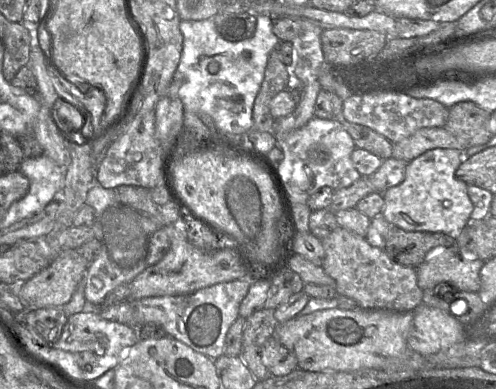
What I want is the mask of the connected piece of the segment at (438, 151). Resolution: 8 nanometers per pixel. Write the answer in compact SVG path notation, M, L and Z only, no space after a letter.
M435 148L428 150L410 161L406 167L405 178L397 186L382 193L384 206L381 216L392 226L405 231L424 231L449 234L457 239L462 229L470 223L473 203L467 193L467 184L455 176L464 161L462 153L455 149Z

